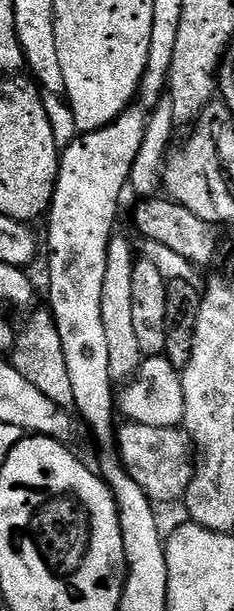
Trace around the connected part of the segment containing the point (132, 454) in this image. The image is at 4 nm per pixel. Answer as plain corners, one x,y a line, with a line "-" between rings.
127,423
118,430
117,452
120,461
152,502
175,501
186,498
191,476
195,473
191,438
182,428
145,427

